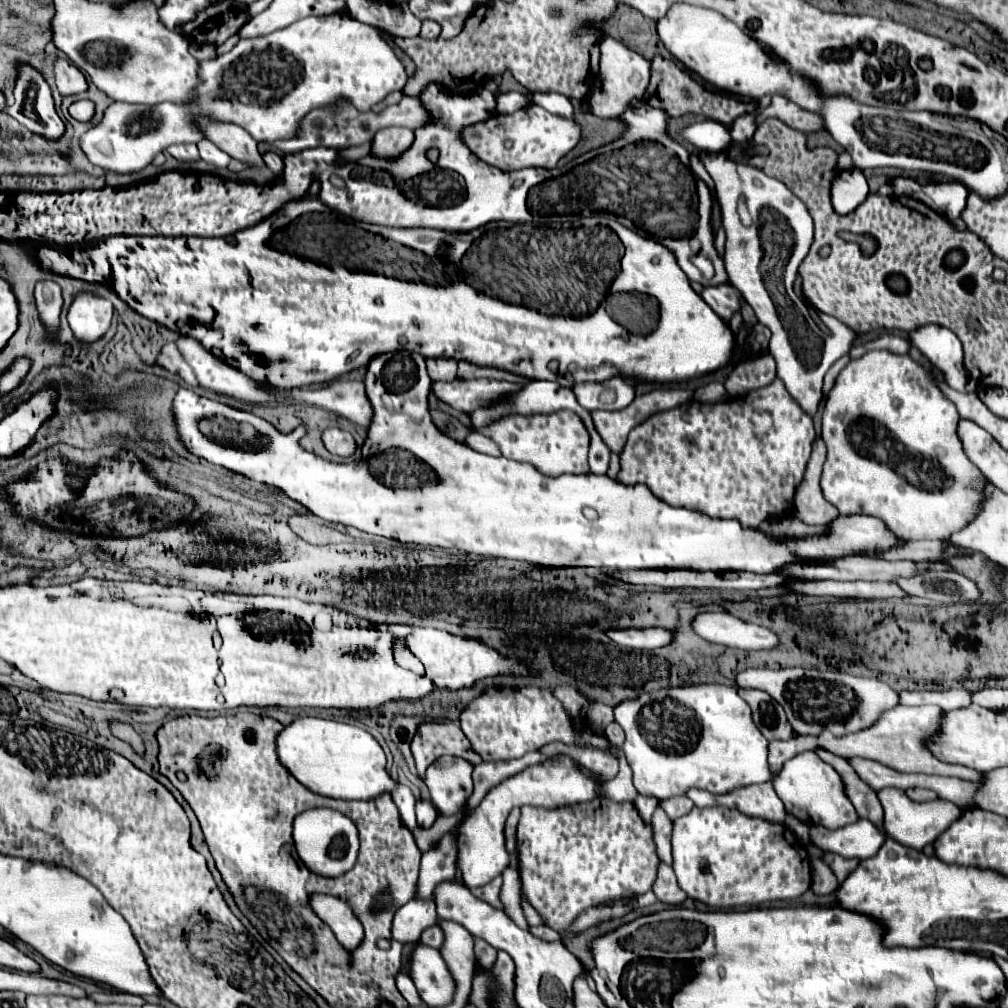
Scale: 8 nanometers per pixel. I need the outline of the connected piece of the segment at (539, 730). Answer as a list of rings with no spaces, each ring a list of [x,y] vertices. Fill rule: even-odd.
[[[488,689],[482,697],[474,699],[470,707],[462,713],[462,731],[472,743],[472,749],[480,753],[484,761],[492,759],[514,759],[522,757],[528,751],[536,751],[538,747],[550,741],[562,743],[588,743],[600,749],[606,749],[606,739],[598,737],[590,727],[584,727],[584,735],[576,739],[570,717],[558,699],[552,697],[546,689]]]

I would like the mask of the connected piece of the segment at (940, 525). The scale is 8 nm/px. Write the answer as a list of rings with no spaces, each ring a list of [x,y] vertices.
[[[880,349],[852,359],[836,377],[822,415],[822,439],[828,455],[820,487],[826,501],[842,515],[860,513],[880,517],[904,539],[948,541],[954,531],[962,531],[980,515],[986,501],[984,487],[988,485],[988,479],[964,455],[960,437],[956,435],[956,421],[960,421],[956,405],[942,395],[930,373],[908,353],[896,355]]]

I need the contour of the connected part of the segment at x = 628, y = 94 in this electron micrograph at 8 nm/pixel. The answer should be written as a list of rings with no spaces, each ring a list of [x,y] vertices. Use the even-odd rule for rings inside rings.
[[[612,37],[602,39],[600,51],[602,51],[600,75],[598,75],[600,87],[590,97],[588,105],[594,111],[594,115],[598,115],[598,117],[622,115],[626,109],[630,109],[632,103],[636,103],[644,97],[644,91],[646,91],[648,79],[650,79],[650,61],[640,57],[636,51],[630,51],[624,43],[612,39]]]

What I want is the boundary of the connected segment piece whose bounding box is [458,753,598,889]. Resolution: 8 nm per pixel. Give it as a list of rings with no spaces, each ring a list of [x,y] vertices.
[[[564,753],[550,757],[544,763],[526,767],[504,783],[492,787],[488,795],[474,807],[460,823],[458,835],[458,867],[462,873],[462,881],[468,889],[484,887],[494,877],[502,874],[510,863],[510,855],[504,845],[504,823],[508,813],[514,807],[522,805],[544,805],[544,807],[564,807],[580,801],[590,801],[598,797],[598,785],[584,775],[580,763]]]

